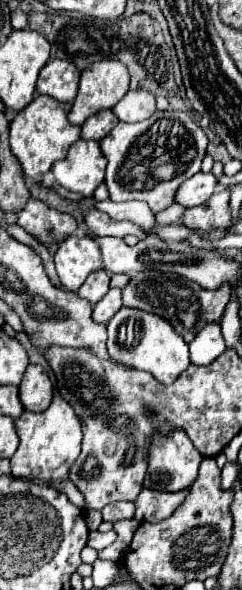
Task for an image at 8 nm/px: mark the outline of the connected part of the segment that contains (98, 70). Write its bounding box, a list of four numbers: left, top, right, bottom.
[68,60,128,126]

